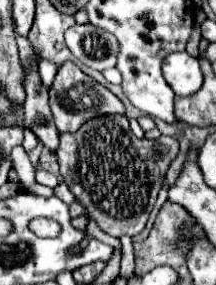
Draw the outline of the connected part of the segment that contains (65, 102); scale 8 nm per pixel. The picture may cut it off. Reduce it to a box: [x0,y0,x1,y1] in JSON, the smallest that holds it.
[50,62,126,132]

